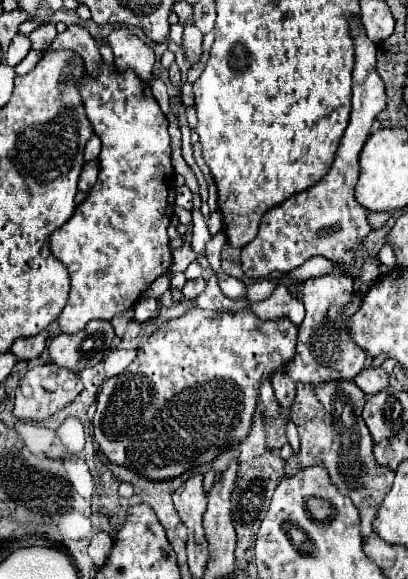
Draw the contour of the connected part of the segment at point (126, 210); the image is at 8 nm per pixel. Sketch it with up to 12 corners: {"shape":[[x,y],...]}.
{"shape":[[131,70],[79,80],[99,178],[51,234],[65,334],[169,272],[167,118]]}

